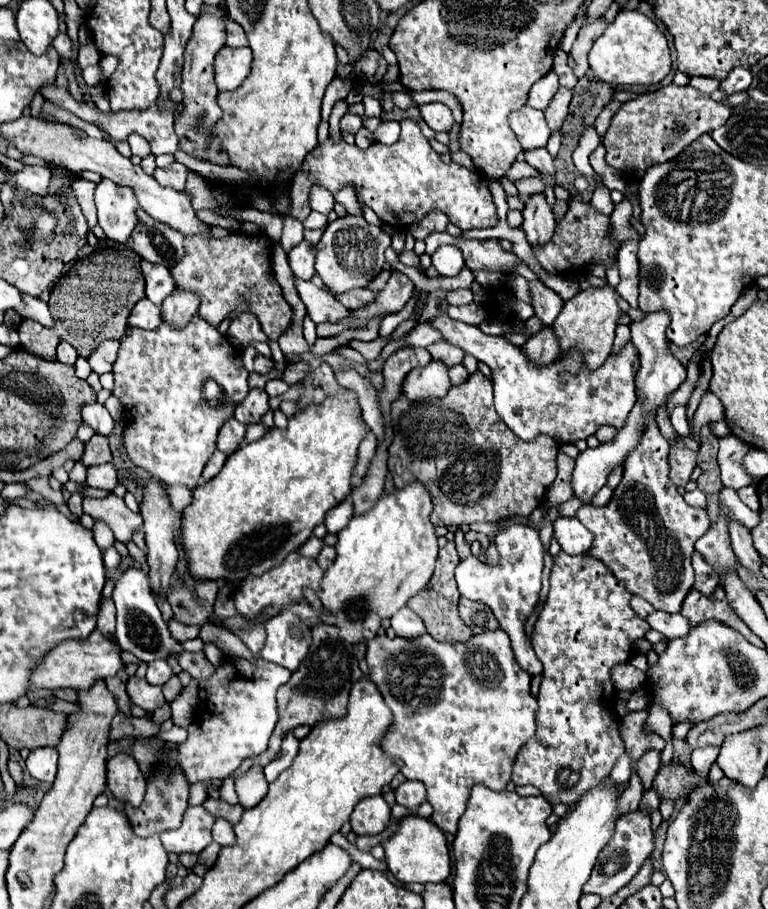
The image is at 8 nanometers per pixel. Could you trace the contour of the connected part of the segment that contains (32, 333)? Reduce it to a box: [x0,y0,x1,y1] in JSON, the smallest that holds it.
[17,248,145,358]

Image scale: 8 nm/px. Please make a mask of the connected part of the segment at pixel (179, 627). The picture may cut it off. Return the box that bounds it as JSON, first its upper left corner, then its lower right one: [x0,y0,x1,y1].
[169,620,201,642]

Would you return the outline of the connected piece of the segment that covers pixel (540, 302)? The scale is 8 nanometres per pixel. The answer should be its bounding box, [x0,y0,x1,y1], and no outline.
[529,280,563,324]

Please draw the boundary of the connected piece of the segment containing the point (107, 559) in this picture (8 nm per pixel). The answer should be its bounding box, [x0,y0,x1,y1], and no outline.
[103,546,121,576]

